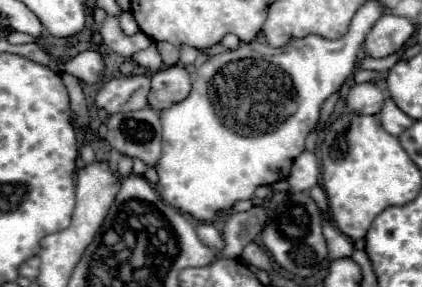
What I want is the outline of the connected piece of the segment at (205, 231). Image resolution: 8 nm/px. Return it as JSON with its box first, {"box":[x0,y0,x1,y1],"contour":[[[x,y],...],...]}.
{"box":[195,222,225,250],"contour":[[[201,222],[201,224],[195,226],[195,230],[197,230],[197,234],[201,236],[201,240],[203,240],[205,244],[209,244],[209,246],[213,246],[213,248],[217,248],[217,250],[223,250],[223,246],[225,246],[223,236],[221,236],[221,232],[219,232],[213,224]]]}

